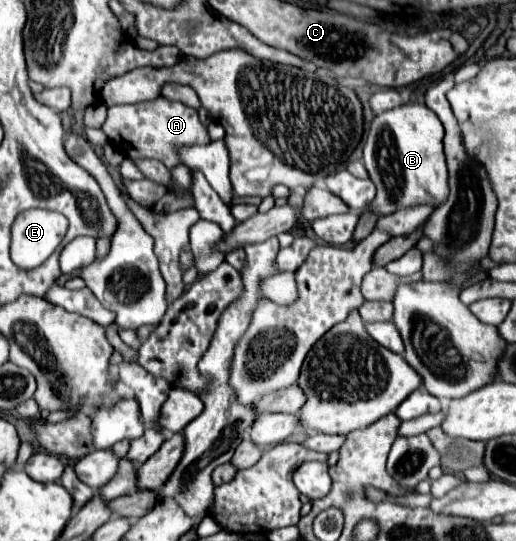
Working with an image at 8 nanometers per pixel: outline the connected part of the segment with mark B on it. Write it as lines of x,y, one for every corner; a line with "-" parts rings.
404,103
396,109
376,115
370,123
364,145
364,165
378,189
374,205
368,209
378,209
378,213
388,215
394,209
418,203
430,203
436,207
446,201
448,169
442,139
444,127
436,113
432,113
426,105

